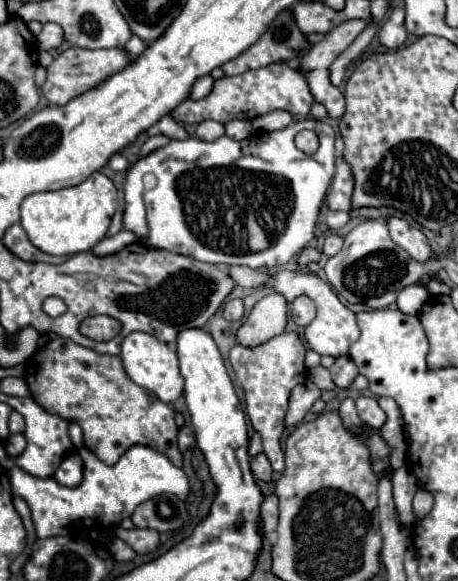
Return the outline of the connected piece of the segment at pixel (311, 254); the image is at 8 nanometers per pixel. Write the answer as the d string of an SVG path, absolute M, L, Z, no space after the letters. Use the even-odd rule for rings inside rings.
M306 247L306 249L298 255L298 259L296 259L296 263L298 263L298 269L300 269L300 271L304 271L304 269L306 269L306 265L308 265L308 263L312 263L312 261L320 261L320 251L316 251L314 247Z

